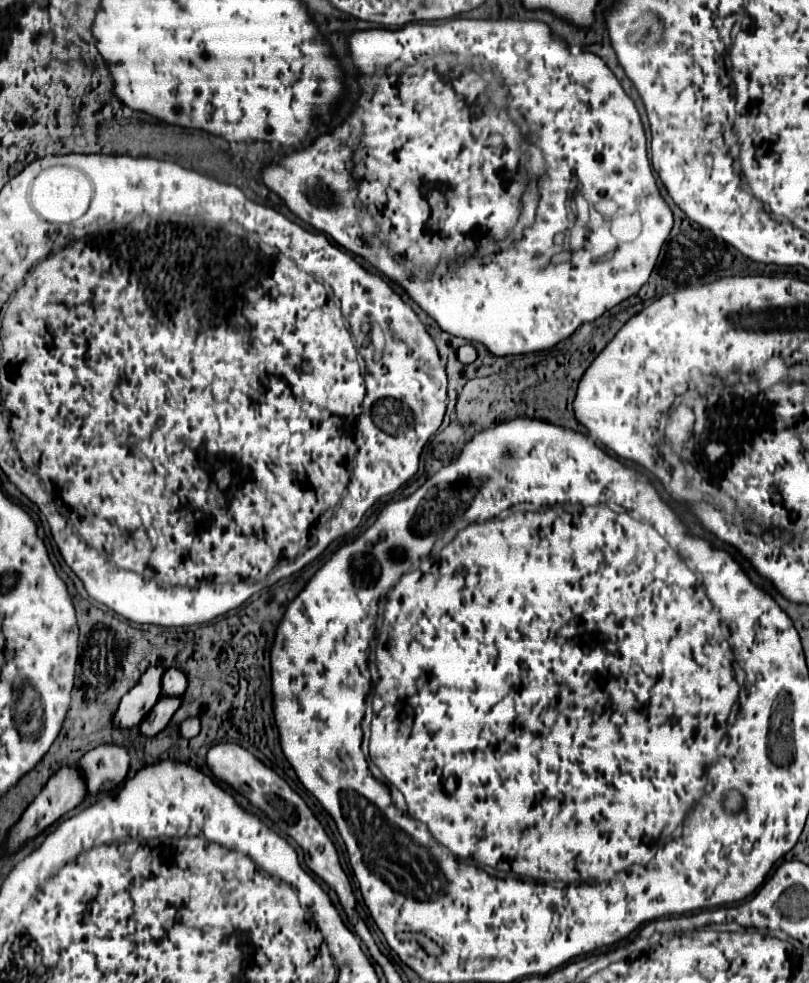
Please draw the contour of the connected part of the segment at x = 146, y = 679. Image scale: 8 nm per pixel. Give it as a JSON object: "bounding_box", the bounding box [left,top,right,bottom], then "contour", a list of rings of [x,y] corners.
{"bounding_box":[112,668,164,728],"contour":[[[152,668],[140,678],[140,682],[122,698],[118,710],[114,712],[112,724],[116,728],[134,728],[144,716],[152,710],[156,700],[160,698],[160,674],[164,670]]]}

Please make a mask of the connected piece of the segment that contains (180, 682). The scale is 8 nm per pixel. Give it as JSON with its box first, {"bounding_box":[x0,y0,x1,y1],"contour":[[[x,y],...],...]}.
{"bounding_box":[162,670,186,696],"contour":[[[166,670],[162,676],[162,696],[182,696],[186,690],[186,678],[182,670]]]}

